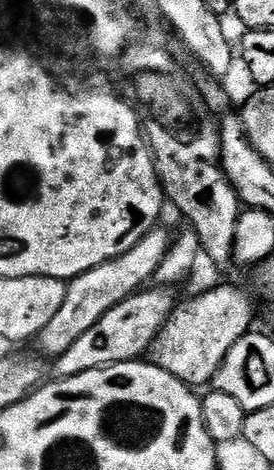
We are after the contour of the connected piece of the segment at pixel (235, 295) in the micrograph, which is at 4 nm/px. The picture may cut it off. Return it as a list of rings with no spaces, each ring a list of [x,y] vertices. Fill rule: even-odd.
[[[220,285],[177,304],[151,345],[150,360],[162,367],[162,371],[170,371],[183,385],[197,387],[207,381],[209,384],[226,357],[226,351],[252,328],[252,309],[247,299],[234,286]]]

